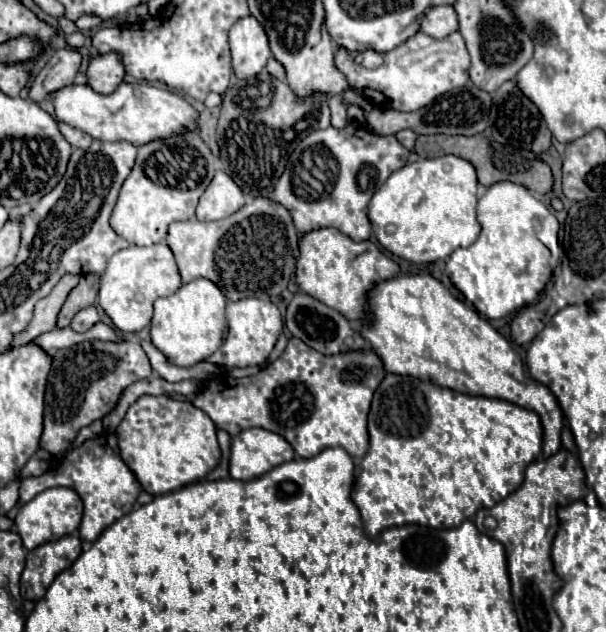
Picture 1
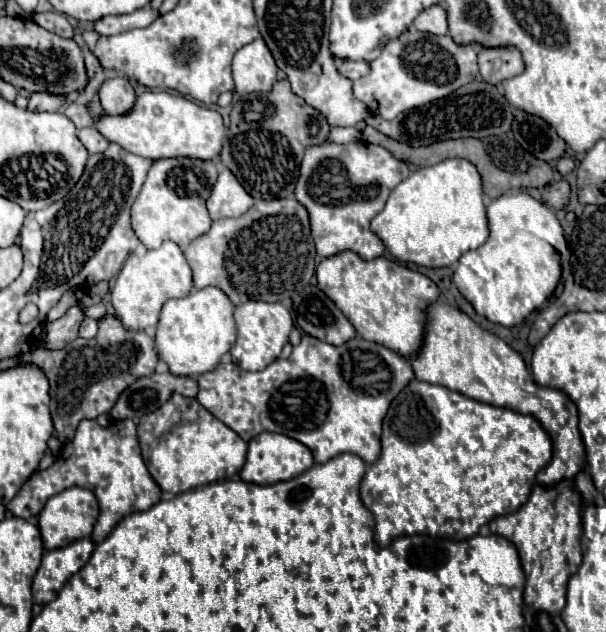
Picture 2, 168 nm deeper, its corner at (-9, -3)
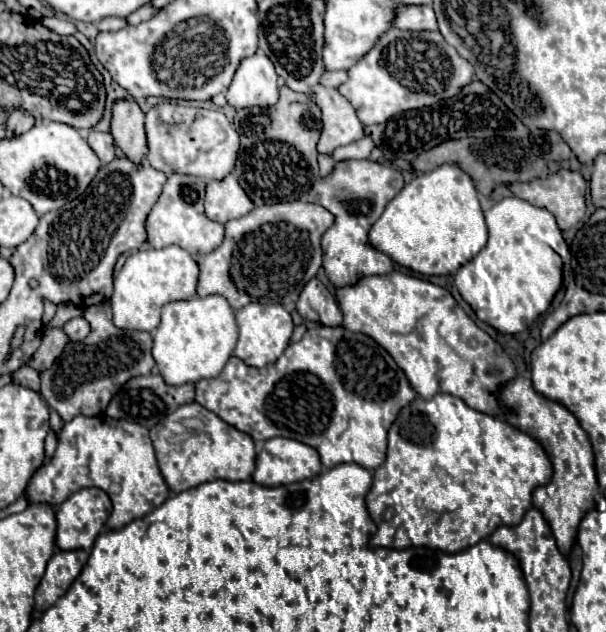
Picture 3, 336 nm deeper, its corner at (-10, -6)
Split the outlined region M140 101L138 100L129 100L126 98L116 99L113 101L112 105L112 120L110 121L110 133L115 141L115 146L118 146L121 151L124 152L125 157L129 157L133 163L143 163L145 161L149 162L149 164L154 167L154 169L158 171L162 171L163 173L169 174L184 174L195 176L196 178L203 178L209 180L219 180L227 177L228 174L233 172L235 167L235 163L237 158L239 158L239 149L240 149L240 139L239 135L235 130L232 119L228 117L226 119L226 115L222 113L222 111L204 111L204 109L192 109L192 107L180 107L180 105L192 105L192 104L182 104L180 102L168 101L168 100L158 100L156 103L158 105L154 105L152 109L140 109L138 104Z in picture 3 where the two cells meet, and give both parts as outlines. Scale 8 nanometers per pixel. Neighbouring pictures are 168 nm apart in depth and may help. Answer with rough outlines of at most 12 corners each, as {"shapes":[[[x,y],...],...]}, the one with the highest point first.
{"shapes":[[[116,99],[110,133],[133,163],[147,155],[145,112]],[[156,101],[145,112],[158,171],[219,180],[240,139],[222,111]]]}

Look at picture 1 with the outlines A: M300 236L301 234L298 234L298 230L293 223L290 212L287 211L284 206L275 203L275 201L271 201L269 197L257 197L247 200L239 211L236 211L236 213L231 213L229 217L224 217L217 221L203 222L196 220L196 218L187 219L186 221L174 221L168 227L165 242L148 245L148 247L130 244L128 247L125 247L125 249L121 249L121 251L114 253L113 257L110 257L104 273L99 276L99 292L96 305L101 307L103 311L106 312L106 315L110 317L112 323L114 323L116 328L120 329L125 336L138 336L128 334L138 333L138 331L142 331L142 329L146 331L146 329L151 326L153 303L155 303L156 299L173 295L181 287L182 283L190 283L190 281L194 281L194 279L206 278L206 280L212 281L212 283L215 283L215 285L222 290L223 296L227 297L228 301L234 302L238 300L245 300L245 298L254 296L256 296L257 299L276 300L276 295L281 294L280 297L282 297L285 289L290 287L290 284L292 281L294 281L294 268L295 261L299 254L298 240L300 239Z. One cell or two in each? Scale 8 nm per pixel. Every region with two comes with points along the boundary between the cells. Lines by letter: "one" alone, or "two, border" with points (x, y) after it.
A: two, border (165, 241), (178, 267), (178, 274), (182, 282)

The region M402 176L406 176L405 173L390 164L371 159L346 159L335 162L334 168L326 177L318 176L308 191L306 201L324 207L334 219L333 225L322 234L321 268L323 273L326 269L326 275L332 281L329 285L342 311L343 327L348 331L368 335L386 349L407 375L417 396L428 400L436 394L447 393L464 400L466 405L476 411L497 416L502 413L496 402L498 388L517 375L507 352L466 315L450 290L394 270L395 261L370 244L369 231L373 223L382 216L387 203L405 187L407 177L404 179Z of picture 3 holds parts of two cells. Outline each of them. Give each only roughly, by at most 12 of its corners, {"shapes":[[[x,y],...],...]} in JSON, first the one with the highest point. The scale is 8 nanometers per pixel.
{"shapes":[[[371,159],[335,162],[306,201],[334,219],[321,238],[330,287],[385,275],[395,261],[369,231],[405,187]],[[392,270],[332,287],[417,396],[502,413],[517,370],[450,290]]]}

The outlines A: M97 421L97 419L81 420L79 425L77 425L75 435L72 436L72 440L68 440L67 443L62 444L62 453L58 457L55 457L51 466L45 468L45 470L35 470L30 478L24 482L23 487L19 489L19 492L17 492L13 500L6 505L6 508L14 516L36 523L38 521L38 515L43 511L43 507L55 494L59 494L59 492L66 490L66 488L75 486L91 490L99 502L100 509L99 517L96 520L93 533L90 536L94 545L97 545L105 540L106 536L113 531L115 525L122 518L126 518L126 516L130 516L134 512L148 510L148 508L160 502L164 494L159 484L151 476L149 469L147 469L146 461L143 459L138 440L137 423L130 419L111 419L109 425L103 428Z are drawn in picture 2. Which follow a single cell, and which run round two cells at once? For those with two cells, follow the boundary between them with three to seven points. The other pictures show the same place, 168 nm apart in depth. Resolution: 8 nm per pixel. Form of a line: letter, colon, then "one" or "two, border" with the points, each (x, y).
A: one

